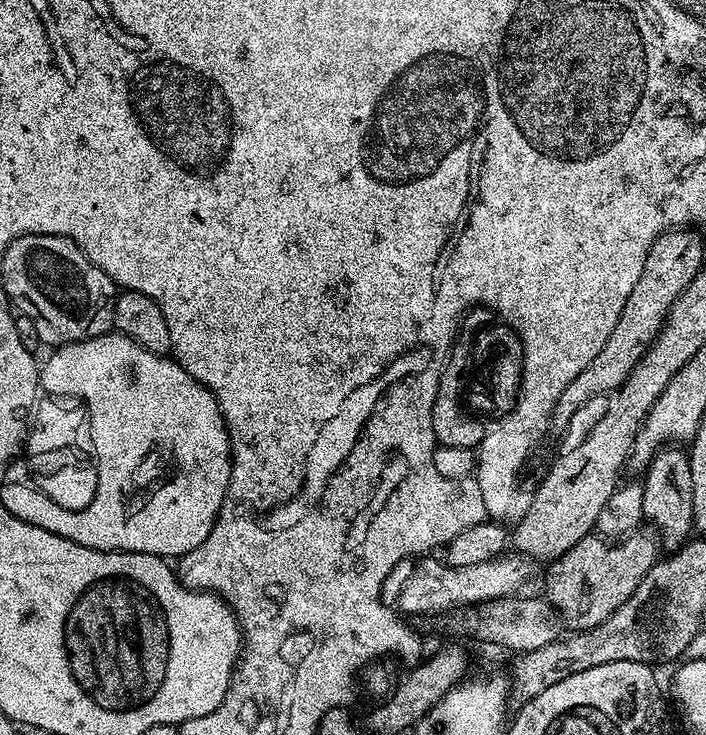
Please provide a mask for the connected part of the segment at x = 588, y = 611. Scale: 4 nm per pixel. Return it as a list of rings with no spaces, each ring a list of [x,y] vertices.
[[[633,531],[619,542],[605,542],[596,534],[587,536],[547,565],[543,595],[569,629],[583,630],[606,622],[638,590],[638,582],[646,578],[658,559],[655,538],[640,531]]]

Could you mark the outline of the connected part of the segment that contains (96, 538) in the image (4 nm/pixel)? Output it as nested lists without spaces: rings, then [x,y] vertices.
[[[145,348],[144,356],[126,354],[126,356],[118,358],[118,362],[110,370],[100,366],[100,360],[98,360],[98,364],[74,364],[68,370],[62,370],[58,376],[64,380],[64,384],[72,384],[72,386],[80,388],[80,394],[86,394],[86,398],[96,400],[96,419],[94,419],[91,430],[96,436],[96,448],[100,448],[100,460],[104,464],[104,472],[100,475],[100,496],[96,496],[96,504],[92,504],[92,508],[88,508],[88,512],[79,512],[79,514],[60,512],[60,508],[52,508],[52,504],[48,504],[48,500],[44,500],[44,496],[36,496],[36,492],[26,491],[26,483],[12,482],[12,500],[6,505],[6,510],[10,510],[10,514],[14,514],[14,518],[22,518],[22,522],[42,526],[42,530],[50,530],[70,542],[78,542],[82,546],[96,548],[100,552],[141,552],[161,558],[179,558],[190,550],[202,546],[202,542],[206,542],[206,534],[210,534],[210,530],[214,526],[224,497],[228,494],[230,470],[232,469],[232,447],[228,428],[220,413],[220,401],[214,398],[212,389],[199,384],[185,368],[176,363],[175,359],[159,356]]]

